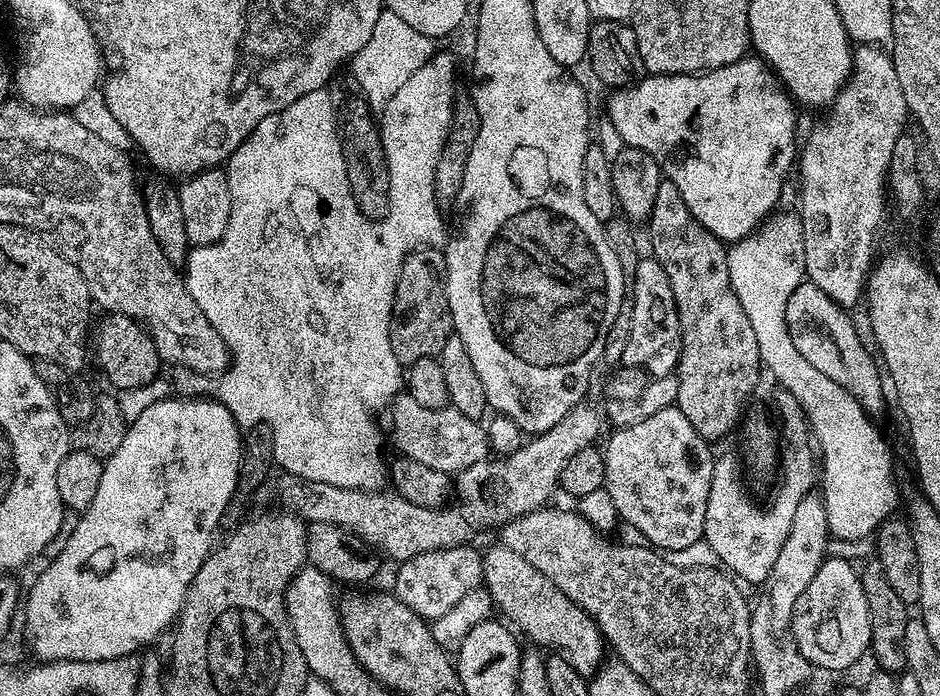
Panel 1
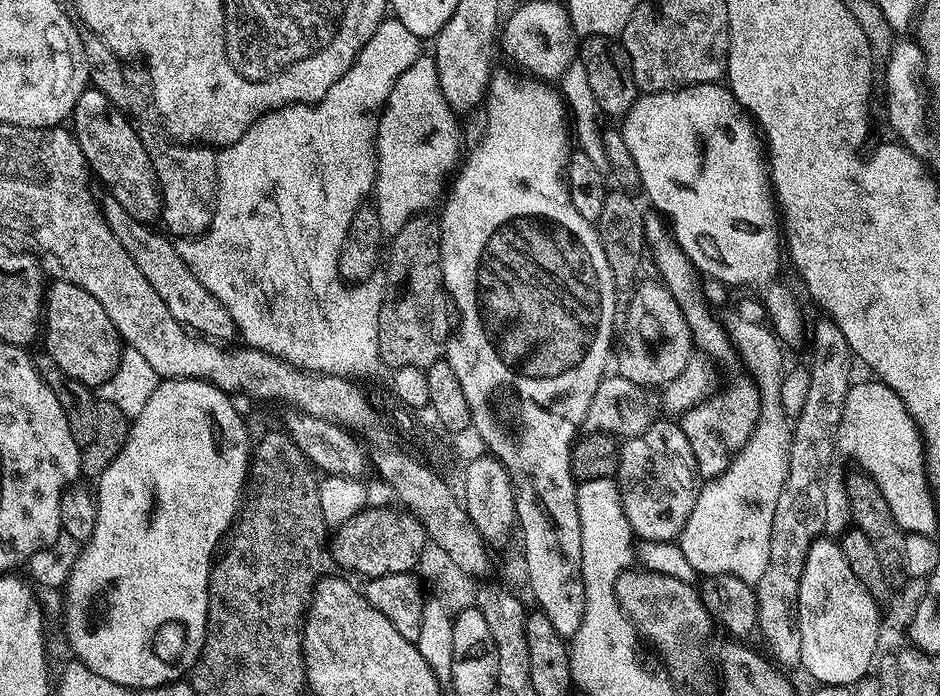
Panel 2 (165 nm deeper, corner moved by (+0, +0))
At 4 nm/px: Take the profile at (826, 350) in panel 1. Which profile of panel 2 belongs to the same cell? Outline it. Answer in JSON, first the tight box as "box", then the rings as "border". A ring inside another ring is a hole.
{"box":[622,82,806,345],"border":[[[717,82],[714,84],[690,84],[686,88],[673,88],[667,92],[640,94],[637,95],[634,106],[630,106],[630,110],[622,118],[622,124],[624,124],[624,128],[622,127],[624,142],[627,149],[630,150],[631,157],[634,158],[640,175],[639,187],[644,187],[644,192],[648,195],[649,201],[647,200],[647,203],[664,217],[671,229],[673,239],[686,254],[686,258],[690,258],[697,273],[719,280],[725,286],[733,284],[736,288],[753,288],[760,295],[761,302],[764,303],[764,312],[768,315],[767,323],[776,333],[776,337],[782,345],[796,344],[803,336],[805,339],[806,328],[804,332],[804,320],[800,317],[796,296],[786,285],[780,284],[779,280],[780,260],[782,264],[782,220],[778,215],[776,201],[772,194],[772,181],[768,178],[768,165],[762,155],[762,142],[758,137],[758,130],[752,117],[740,107],[740,103],[734,98],[732,91],[723,83]]]}

